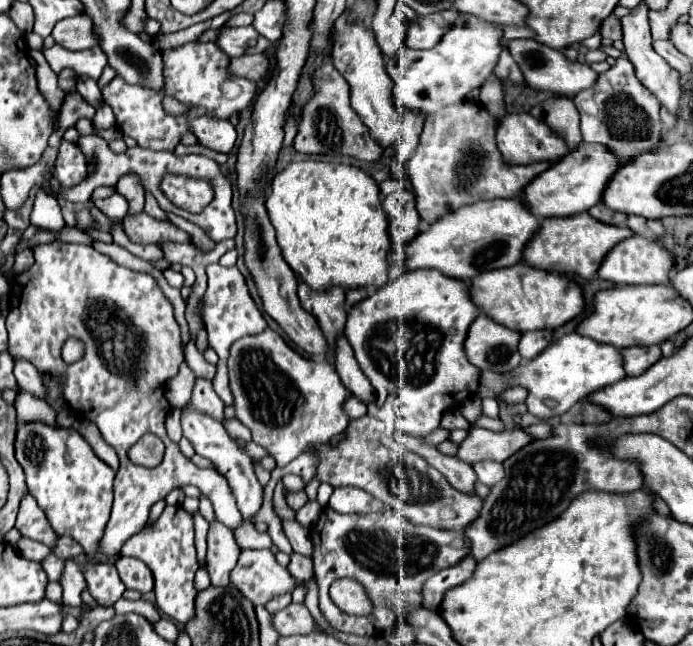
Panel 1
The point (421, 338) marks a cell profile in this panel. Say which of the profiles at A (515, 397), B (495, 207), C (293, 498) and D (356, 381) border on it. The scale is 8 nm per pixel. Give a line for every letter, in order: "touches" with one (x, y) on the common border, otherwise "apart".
A: apart
B: touches (438, 271)
C: apart
D: touches (358, 362)

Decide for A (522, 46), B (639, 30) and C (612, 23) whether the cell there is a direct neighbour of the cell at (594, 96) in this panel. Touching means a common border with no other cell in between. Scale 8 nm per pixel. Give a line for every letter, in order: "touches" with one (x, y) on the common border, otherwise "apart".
A: touches (588, 88)
B: touches (640, 82)
C: apart

